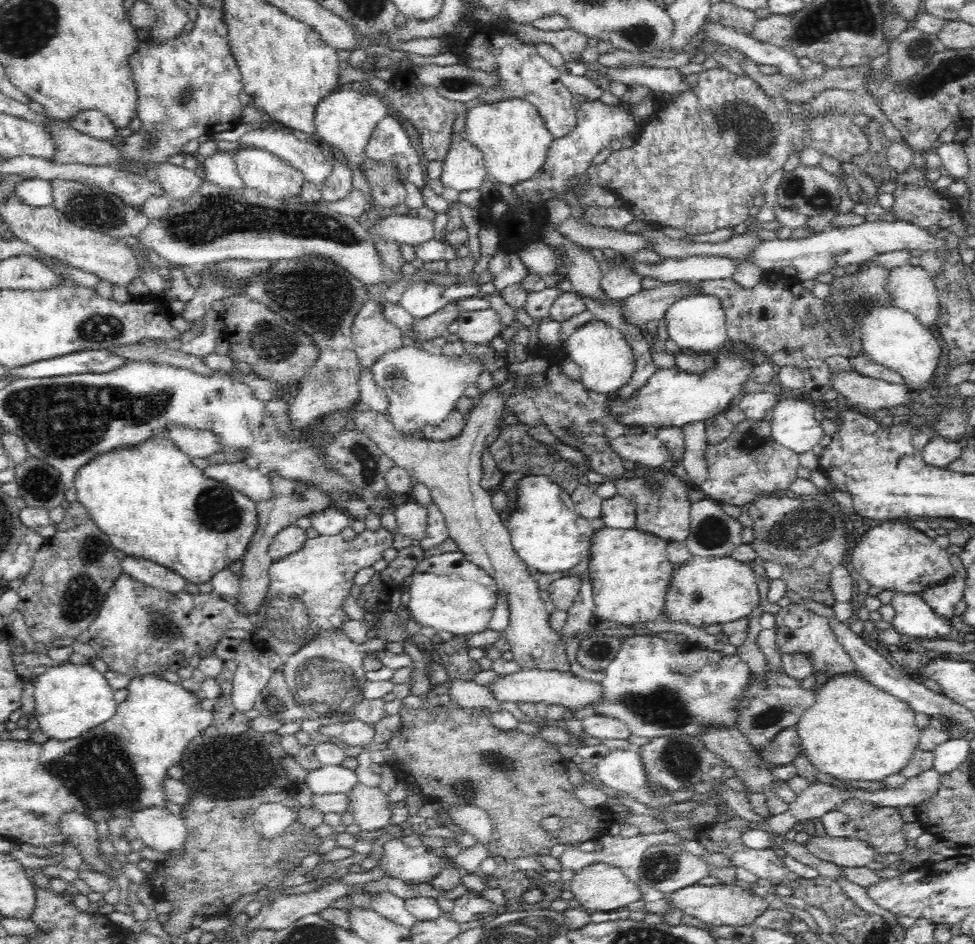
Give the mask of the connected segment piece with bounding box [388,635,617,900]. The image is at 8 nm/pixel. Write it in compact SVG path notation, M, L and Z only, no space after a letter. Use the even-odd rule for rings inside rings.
M456 635L448 642L442 642L434 646L440 656L441 663L446 668L448 678L443 684L434 686L430 692L422 694L420 698L424 701L424 708L400 708L402 716L401 727L395 732L388 742L388 750L392 750L398 759L398 766L404 774L412 776L412 783L416 784L422 791L422 796L428 797L430 803L437 802L441 806L442 814L451 804L471 804L484 809L491 818L493 832L490 840L485 844L489 856L497 859L498 874L500 876L500 888L504 890L507 900L521 896L530 886L548 886L542 884L536 878L528 878L524 871L515 866L514 860L522 856L540 858L550 856L550 848L556 844L568 846L579 846L582 842L596 840L604 835L614 832L617 823L614 812L608 806L586 807L573 792L574 785L566 780L567 767L564 757L557 750L556 744L550 744L541 738L520 732L517 728L506 732L500 731L492 726L488 708L460 708L450 700L448 688L452 680L474 680L474 676L482 670L480 664L469 656L469 649L465 646L467 636ZM544 818L560 818L562 828L548 832L540 827Z

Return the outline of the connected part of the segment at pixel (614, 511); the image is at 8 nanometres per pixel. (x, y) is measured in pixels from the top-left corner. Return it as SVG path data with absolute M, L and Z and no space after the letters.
M618 493L601 502L601 518L608 528L632 530L636 526L634 505Z

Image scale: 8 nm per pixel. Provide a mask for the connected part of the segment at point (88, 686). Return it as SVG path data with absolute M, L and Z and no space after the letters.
M66 662L37 671L34 685L36 718L42 734L48 741L67 742L79 738L94 726L108 722L117 709L114 691L103 674L89 663L74 665Z

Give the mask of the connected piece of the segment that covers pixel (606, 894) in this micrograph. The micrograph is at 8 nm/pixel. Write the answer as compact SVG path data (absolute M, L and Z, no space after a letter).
M604 863L579 870L568 888L580 906L589 912L614 912L643 898L622 869Z

